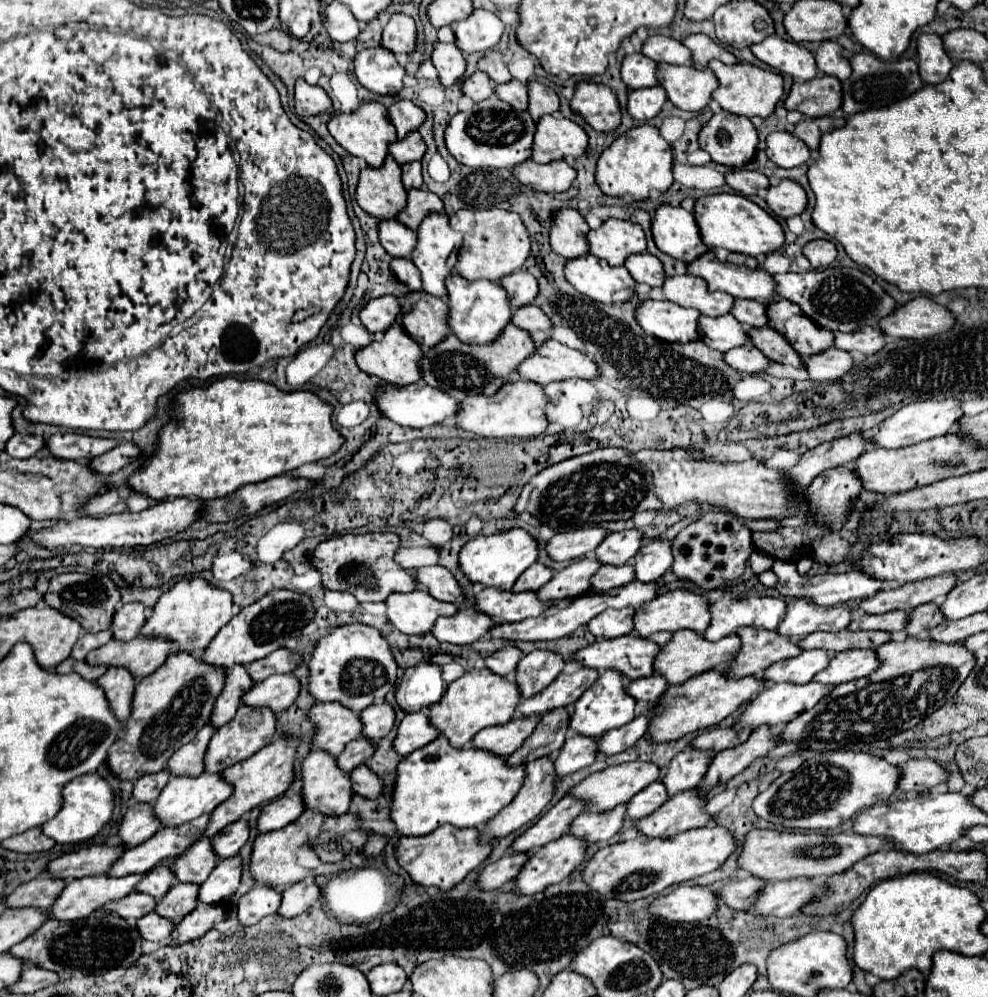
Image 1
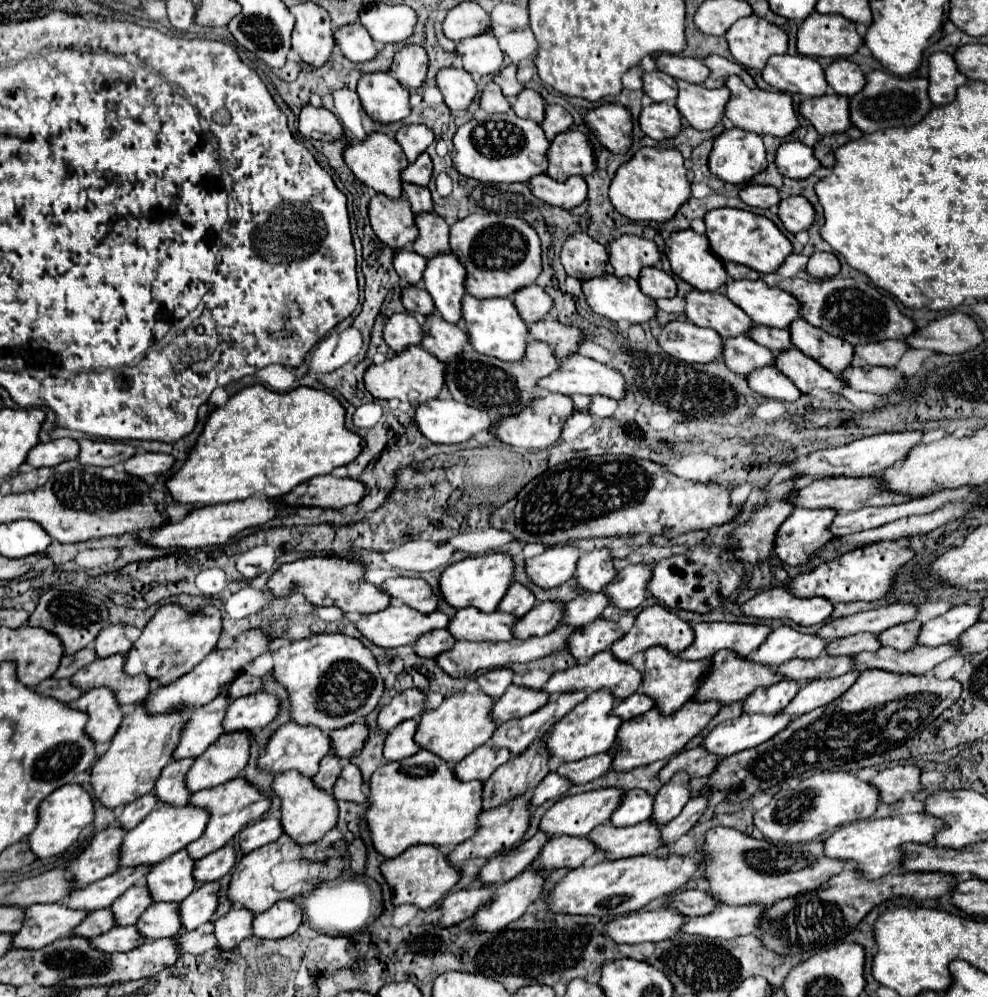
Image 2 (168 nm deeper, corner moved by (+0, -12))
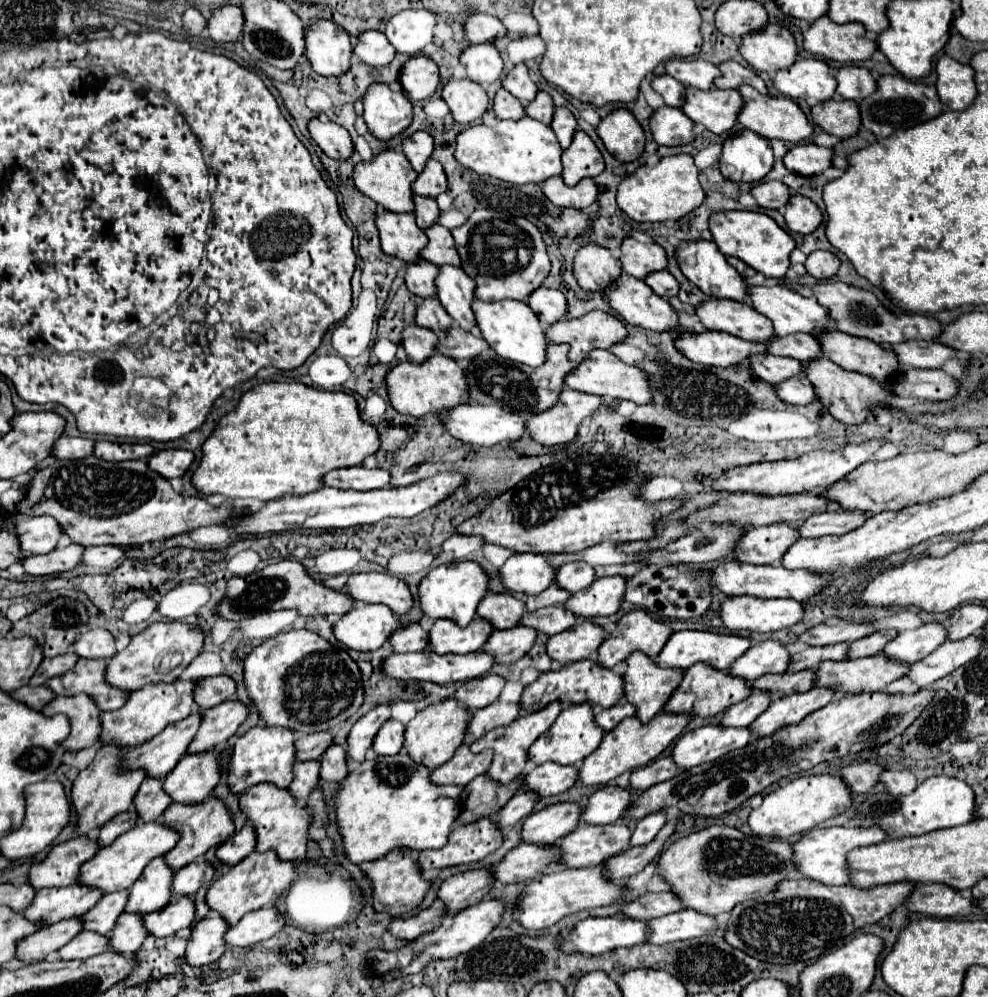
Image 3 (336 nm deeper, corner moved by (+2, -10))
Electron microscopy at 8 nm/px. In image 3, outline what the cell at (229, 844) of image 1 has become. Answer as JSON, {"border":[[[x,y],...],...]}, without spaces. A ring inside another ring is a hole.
{"border":[[[200,860],[200,862],[192,862],[188,866],[184,866],[184,870],[178,870],[172,882],[172,892],[182,894],[182,896],[192,896],[198,892],[200,886],[208,884],[214,880],[214,864]]]}

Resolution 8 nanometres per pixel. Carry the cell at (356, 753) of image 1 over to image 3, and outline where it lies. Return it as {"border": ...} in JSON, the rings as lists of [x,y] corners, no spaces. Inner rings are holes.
{"border":[[[318,760],[296,762],[290,792],[296,796],[296,800],[300,804],[306,802],[306,798],[312,794],[312,790],[318,786],[318,782],[320,782],[320,762]]]}

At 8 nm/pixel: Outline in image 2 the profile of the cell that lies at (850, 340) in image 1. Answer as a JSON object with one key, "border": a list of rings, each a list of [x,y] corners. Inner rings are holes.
{"border":[[[886,340],[886,342],[864,344],[864,346],[856,346],[856,360],[866,362],[870,366],[894,368],[908,348],[910,346],[904,340]]]}

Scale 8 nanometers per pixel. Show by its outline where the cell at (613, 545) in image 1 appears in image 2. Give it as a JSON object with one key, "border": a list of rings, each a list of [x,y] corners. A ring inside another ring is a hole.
{"border":[[[608,550],[582,554],[576,564],[576,582],[586,592],[600,592],[616,576],[614,560]]]}

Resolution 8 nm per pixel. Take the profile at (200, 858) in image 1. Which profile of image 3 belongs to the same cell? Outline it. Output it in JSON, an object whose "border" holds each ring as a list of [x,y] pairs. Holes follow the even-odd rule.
{"border":[[[164,856],[154,858],[130,888],[126,912],[148,914],[162,910],[172,898],[172,878],[174,870],[164,862]]]}

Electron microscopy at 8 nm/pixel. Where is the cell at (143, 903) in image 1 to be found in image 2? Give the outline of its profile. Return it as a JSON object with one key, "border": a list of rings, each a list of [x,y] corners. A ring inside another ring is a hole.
{"border":[[[96,910],[96,912],[90,912],[82,924],[78,924],[74,928],[74,936],[84,936],[84,938],[94,938],[102,932],[108,932],[110,928],[114,928],[114,916],[110,916],[110,910]]]}

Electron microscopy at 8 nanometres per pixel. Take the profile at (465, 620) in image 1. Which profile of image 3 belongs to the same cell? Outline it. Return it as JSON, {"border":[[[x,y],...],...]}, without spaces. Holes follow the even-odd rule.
{"border":[[[410,624],[390,636],[394,652],[422,652],[428,648],[428,632],[420,624]]]}

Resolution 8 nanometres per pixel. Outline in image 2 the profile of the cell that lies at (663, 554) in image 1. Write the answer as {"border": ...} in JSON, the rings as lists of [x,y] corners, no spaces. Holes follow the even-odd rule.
{"border":[[[630,564],[616,572],[614,580],[602,588],[610,604],[620,610],[634,610],[646,598],[646,584],[650,580],[650,564]]]}

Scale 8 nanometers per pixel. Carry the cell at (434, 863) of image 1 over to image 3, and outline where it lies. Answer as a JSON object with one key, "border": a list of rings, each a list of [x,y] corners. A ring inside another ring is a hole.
{"border":[[[392,850],[380,860],[364,862],[360,868],[374,886],[374,910],[386,912],[394,918],[416,910],[432,886],[430,880],[424,880],[420,866],[416,866],[416,858],[412,850]]]}

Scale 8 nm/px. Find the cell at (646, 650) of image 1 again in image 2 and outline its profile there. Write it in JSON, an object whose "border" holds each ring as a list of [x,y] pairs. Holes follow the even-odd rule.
{"border":[[[600,652],[600,654],[592,656],[588,662],[576,664],[568,670],[562,670],[562,672],[554,672],[550,676],[550,680],[542,686],[542,690],[548,694],[562,694],[562,692],[576,692],[576,690],[586,690],[586,692],[610,690],[612,696],[616,696],[618,700],[624,700],[640,688],[640,682],[642,682],[642,674],[638,670],[634,670],[632,664],[616,660],[612,656],[612,652]]]}

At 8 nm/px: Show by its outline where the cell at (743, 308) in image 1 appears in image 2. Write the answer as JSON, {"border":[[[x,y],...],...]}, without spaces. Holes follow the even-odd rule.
{"border":[[[754,326],[750,330],[750,338],[766,348],[770,348],[774,354],[780,354],[784,350],[794,348],[792,340],[790,340],[790,332],[788,330],[776,330],[776,328],[762,328],[762,326]]]}

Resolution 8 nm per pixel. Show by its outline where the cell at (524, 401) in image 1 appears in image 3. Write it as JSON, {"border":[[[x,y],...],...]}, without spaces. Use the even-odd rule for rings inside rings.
{"border":[[[564,390],[564,394],[560,394],[560,402],[556,402],[552,410],[544,410],[544,414],[538,414],[526,422],[526,430],[534,442],[544,446],[568,444],[576,436],[578,424],[586,416],[592,416],[600,404],[602,400],[598,396]]]}

